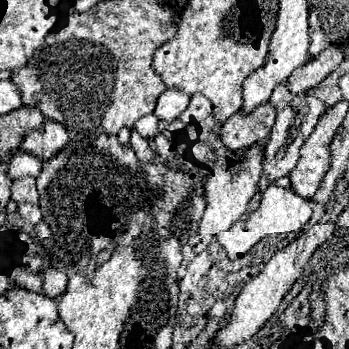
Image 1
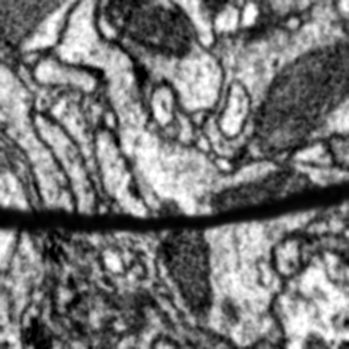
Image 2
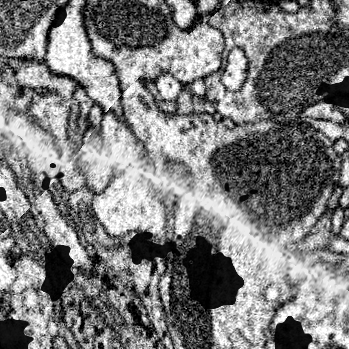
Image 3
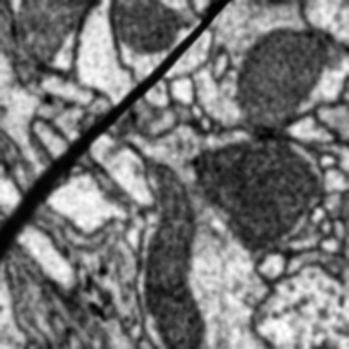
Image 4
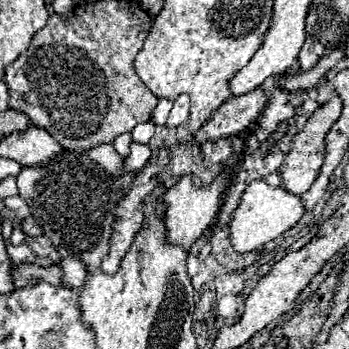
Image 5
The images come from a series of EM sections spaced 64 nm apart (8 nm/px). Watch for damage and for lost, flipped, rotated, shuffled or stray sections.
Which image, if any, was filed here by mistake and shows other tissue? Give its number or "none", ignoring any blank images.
none

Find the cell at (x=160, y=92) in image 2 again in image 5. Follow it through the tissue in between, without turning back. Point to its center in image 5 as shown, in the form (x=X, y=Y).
(x=179, y=113)

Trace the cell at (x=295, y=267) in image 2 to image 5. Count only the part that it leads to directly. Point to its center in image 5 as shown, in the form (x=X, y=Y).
(x=74, y=274)

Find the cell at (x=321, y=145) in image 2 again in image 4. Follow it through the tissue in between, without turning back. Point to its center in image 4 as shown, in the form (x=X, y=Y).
(x=308, y=131)

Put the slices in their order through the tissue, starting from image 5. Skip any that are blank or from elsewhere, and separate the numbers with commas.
5, 1, 4, 3, 2

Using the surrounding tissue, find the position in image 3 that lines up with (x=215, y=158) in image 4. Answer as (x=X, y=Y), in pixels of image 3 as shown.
(x=230, y=151)

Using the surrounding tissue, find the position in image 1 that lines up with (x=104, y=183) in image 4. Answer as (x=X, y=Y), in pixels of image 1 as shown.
(x=252, y=201)

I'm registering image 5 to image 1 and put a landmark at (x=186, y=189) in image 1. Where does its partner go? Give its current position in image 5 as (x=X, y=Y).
(x=164, y=186)

